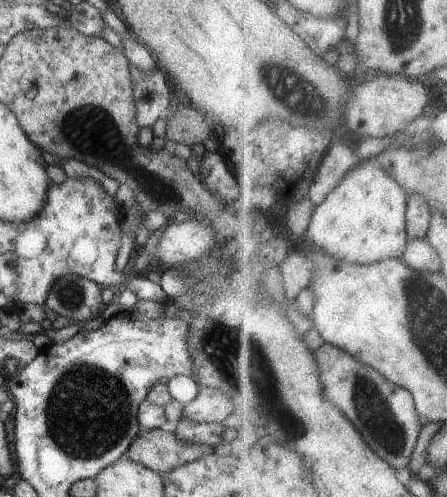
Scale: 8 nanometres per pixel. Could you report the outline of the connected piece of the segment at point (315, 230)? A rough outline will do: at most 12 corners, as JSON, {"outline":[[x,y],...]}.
{"outline":[[366,159],[305,239],[348,262],[403,259],[410,194]]}

